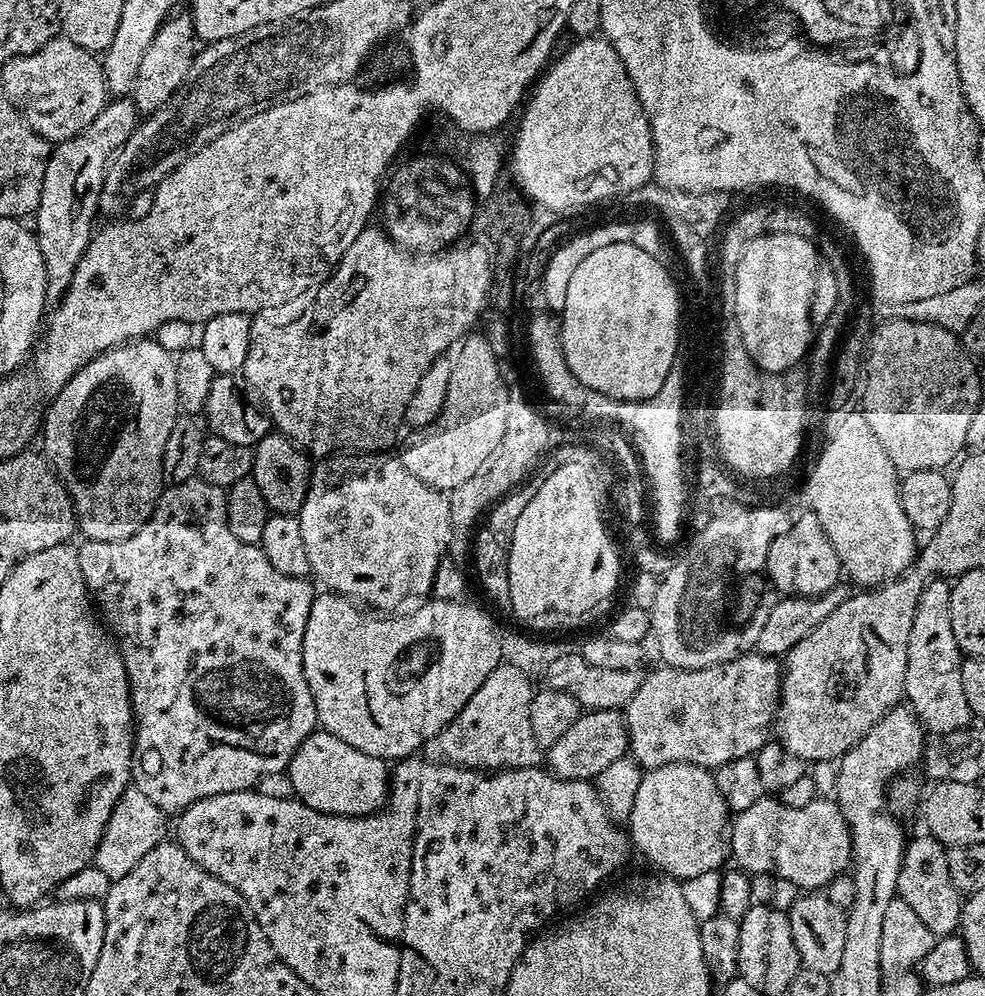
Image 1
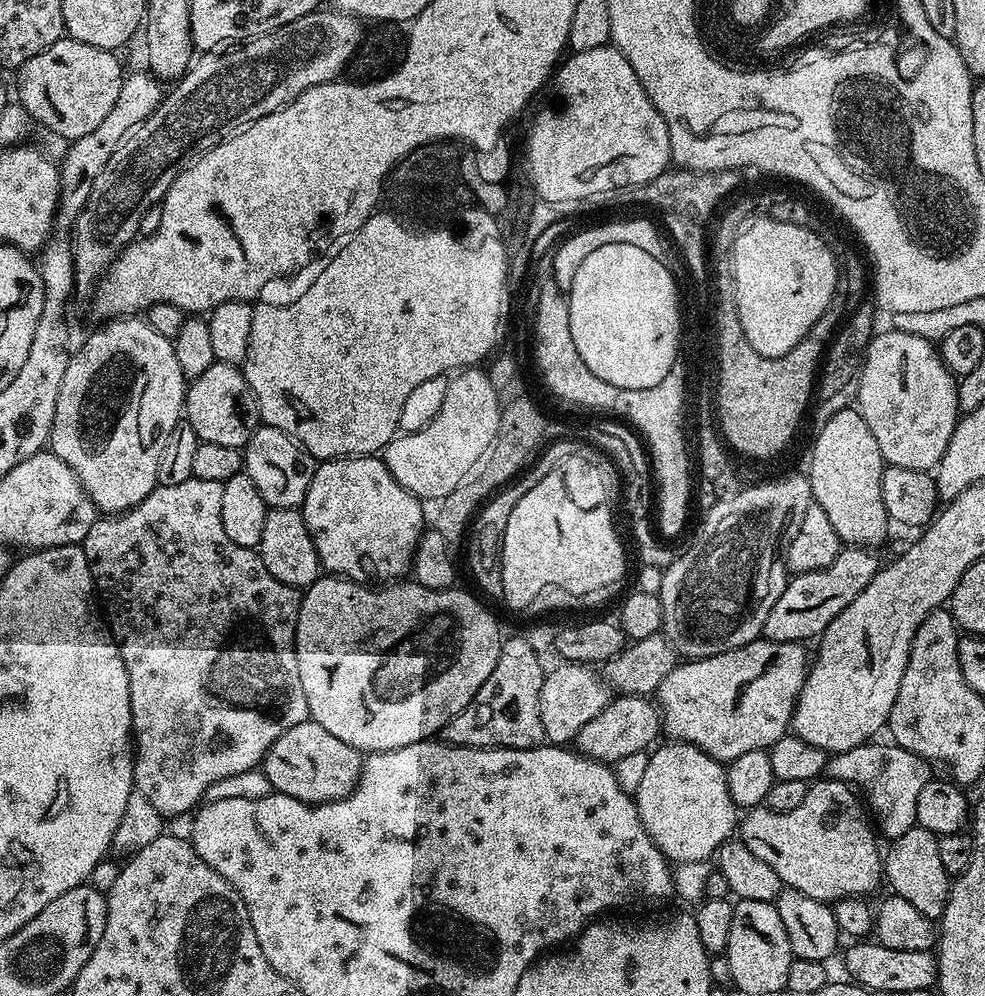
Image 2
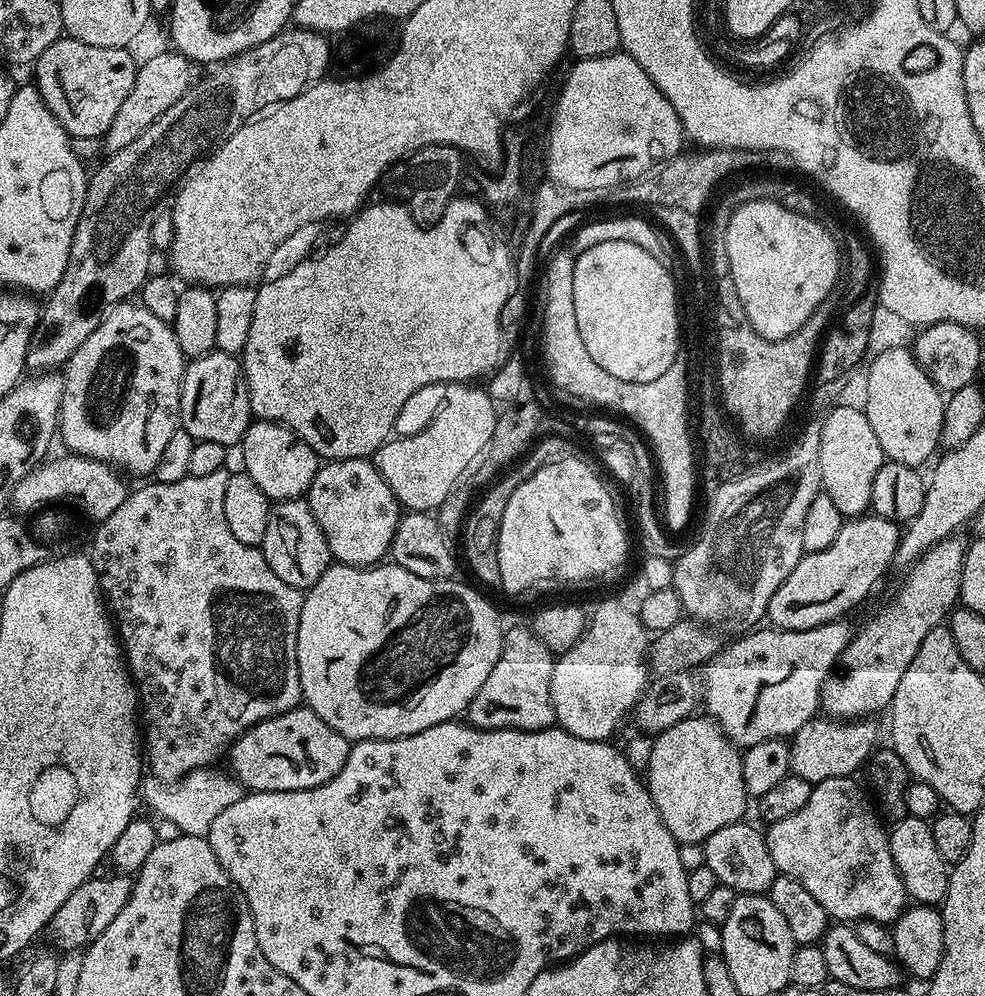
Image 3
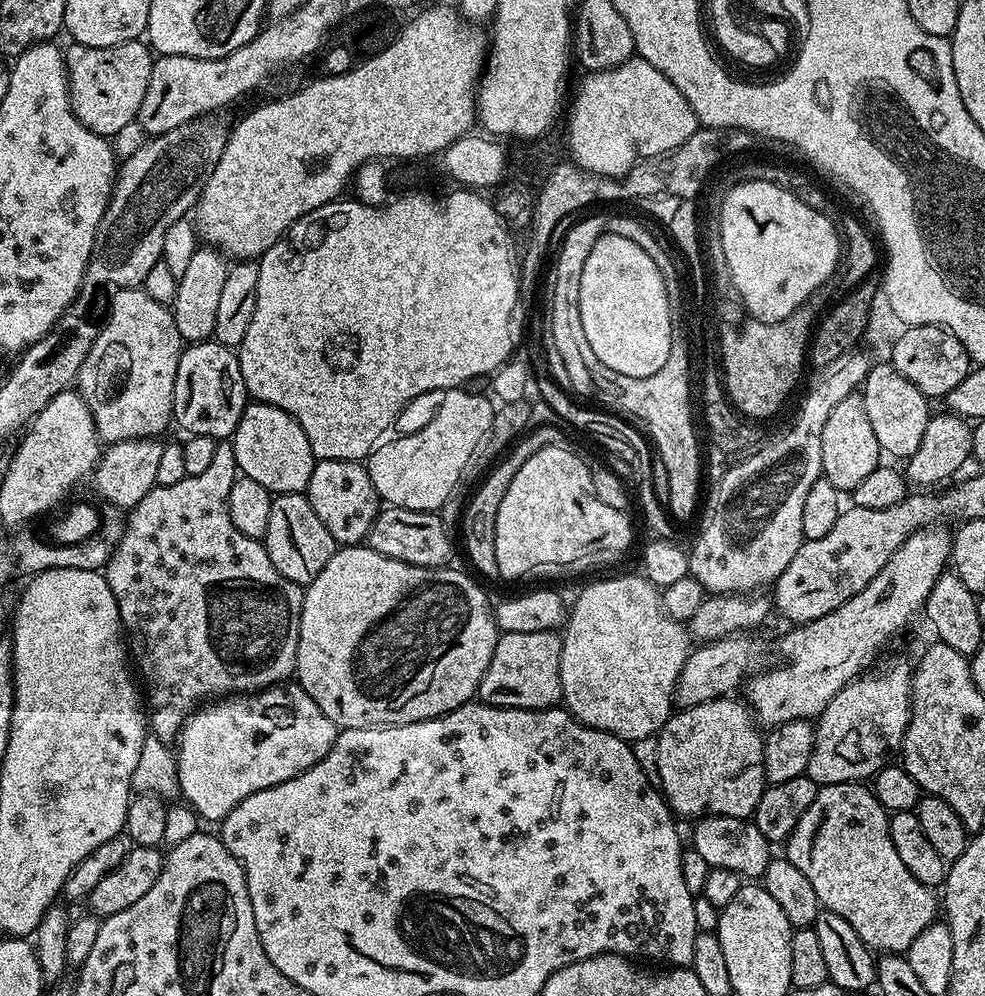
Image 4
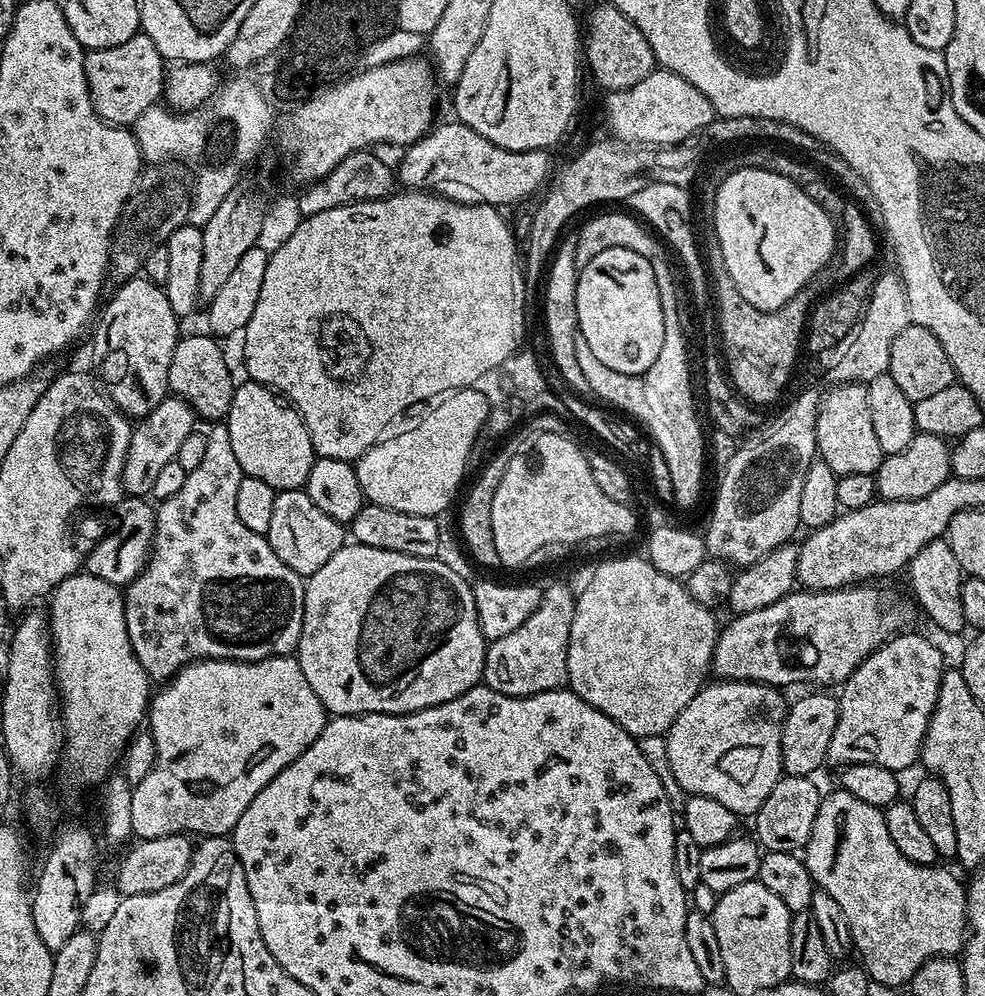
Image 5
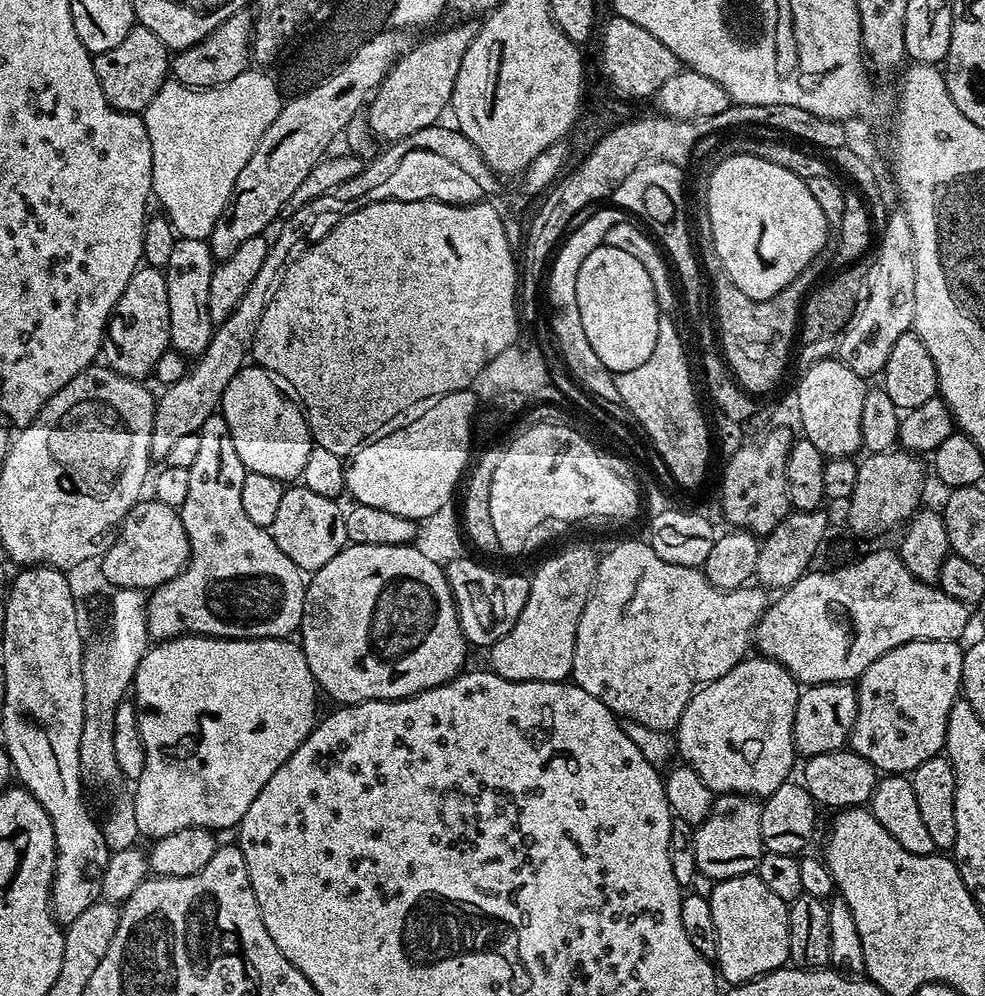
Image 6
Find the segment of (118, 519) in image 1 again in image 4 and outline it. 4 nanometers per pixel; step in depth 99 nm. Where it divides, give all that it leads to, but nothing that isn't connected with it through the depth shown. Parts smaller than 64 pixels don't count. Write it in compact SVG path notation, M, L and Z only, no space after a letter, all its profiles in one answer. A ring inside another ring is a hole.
M143 287L118 288L111 296L112 305L108 308L108 321L103 321L98 338L86 362L82 362L74 384L90 410L101 441L156 438L172 420L174 378L178 374L178 362L182 351L178 326L174 326L171 311L165 305L154 302L154 298L150 298L150 294L146 294Z

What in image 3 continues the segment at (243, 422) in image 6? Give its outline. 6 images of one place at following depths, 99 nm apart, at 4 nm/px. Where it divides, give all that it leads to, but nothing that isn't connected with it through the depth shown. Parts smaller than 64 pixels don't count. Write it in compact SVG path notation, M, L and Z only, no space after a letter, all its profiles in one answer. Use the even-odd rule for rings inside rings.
M253 419L238 448L244 451L243 471L258 482L258 490L262 490L262 494L266 494L272 502L301 499L314 482L314 474L322 463L321 457L306 441L285 424L276 424L272 420Z

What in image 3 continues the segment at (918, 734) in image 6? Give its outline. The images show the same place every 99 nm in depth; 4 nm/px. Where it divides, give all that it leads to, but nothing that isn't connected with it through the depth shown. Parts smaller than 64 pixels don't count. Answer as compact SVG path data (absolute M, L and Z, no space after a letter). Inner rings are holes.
M813 718L802 726L790 738L788 749L790 750L791 775L798 778L806 778L806 782L812 785L818 782L826 782L826 778L842 778L843 776L855 777L856 771L863 769L868 761L872 759L876 748L876 728L873 721L868 718L857 718L855 720L838 720L835 718Z

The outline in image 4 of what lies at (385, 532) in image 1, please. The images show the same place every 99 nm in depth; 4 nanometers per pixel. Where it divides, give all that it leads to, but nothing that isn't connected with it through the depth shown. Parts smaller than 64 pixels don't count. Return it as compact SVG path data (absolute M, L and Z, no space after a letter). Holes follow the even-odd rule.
M317 460L314 470L310 474L310 482L306 489L310 506L314 506L314 514L326 530L335 538L337 545L356 546L367 541L368 531L376 521L376 515L381 512L382 501L380 495L374 490L374 482L370 482L370 474L363 463L355 460Z

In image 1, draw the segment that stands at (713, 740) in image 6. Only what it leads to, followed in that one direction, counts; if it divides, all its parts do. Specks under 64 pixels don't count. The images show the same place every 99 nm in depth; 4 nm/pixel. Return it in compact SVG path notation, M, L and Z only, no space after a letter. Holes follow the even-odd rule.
M674 762L649 768L632 792L632 809L626 814L630 844L653 864L657 873L686 881L698 874L717 871L726 860L730 813L718 794L715 775L702 766Z

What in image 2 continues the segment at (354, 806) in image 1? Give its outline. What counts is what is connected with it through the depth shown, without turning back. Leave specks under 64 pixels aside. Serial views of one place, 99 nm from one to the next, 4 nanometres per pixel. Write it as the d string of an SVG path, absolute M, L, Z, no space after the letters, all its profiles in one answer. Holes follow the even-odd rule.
M306 719L298 726L290 726L264 756L262 771L270 778L279 795L298 798L304 804L325 804L349 796L356 788L365 761L354 746L346 746L342 738L334 738L326 726L318 726L314 719Z

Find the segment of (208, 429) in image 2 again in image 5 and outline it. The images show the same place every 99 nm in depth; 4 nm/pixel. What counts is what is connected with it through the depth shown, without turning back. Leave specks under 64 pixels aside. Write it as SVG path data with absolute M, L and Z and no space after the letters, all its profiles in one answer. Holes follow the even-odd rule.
M181 335L174 346L174 358L170 358L170 374L168 386L173 396L190 405L201 421L220 422L227 417L232 405L234 379L228 369L228 360L220 349L221 341L211 335L187 336Z

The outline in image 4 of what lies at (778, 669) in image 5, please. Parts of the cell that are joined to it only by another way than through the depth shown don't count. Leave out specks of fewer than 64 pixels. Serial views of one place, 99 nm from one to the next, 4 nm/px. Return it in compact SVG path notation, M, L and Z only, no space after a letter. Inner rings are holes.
M741 634L727 636L716 640L713 644L700 644L693 647L688 653L682 674L676 683L674 704L677 709L698 706L702 702L710 702L733 695L736 687L745 681L765 671L768 658L768 648L760 640L755 640L755 635Z

